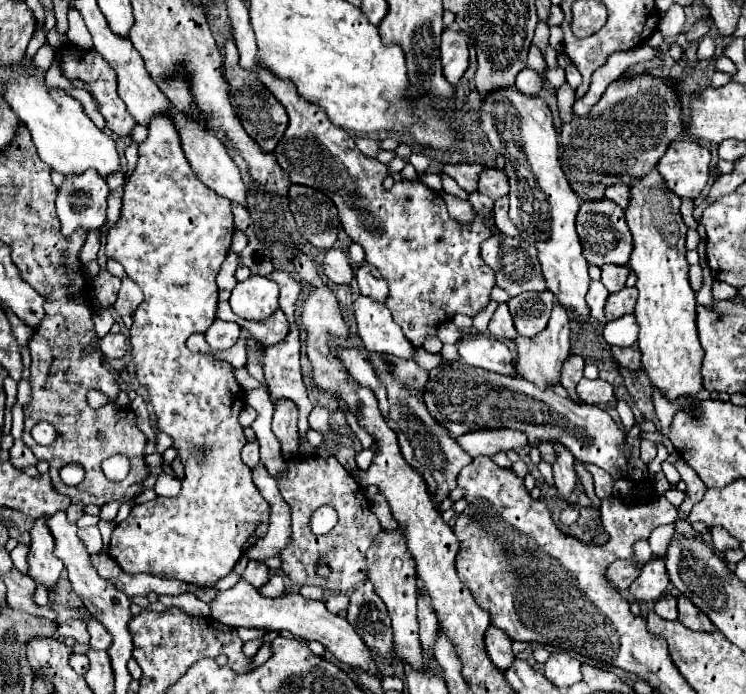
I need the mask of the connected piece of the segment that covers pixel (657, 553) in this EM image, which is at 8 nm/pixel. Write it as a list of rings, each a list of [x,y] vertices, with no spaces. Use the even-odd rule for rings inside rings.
[[[673,524],[659,526],[653,530],[648,540],[653,558],[665,556],[668,544],[675,534],[676,531]]]

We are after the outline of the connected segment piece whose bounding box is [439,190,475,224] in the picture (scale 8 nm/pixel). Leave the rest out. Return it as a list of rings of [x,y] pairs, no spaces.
[[[441,190],[439,194],[443,198],[452,219],[461,222],[461,224],[468,224],[474,220],[475,211],[468,200],[457,198],[444,190]]]

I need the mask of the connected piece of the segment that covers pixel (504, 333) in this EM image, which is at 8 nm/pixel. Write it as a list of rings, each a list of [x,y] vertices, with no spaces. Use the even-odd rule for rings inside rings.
[[[507,304],[497,306],[497,310],[495,310],[495,314],[493,314],[491,322],[489,322],[489,334],[497,336],[497,338],[509,338],[509,340],[515,338],[517,330],[513,326],[513,318],[509,314]]]

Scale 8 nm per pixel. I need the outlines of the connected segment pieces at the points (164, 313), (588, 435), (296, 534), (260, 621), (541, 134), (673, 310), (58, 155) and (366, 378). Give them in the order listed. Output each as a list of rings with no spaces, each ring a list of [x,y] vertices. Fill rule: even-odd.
[[[153,118],[151,126],[149,126],[149,136],[145,142],[141,142],[139,146],[139,162],[135,172],[129,176],[125,192],[123,192],[123,206],[121,206],[121,216],[119,222],[105,234],[105,254],[109,260],[117,260],[119,264],[123,264],[127,278],[133,280],[141,290],[143,290],[143,302],[139,304],[139,308],[133,314],[133,326],[131,326],[131,354],[133,354],[133,364],[135,364],[135,374],[137,374],[137,382],[149,392],[151,396],[151,406],[155,410],[155,418],[157,418],[157,428],[159,432],[165,432],[173,438],[173,448],[179,452],[179,458],[185,464],[185,476],[183,476],[183,486],[181,486],[181,494],[175,498],[155,498],[153,502],[145,502],[145,504],[135,504],[131,514],[115,526],[113,534],[111,534],[111,542],[109,542],[109,556],[121,566],[123,572],[129,574],[137,574],[137,572],[147,572],[159,578],[167,578],[167,580],[181,580],[181,582],[195,582],[195,584],[205,584],[205,586],[213,586],[219,578],[225,578],[233,566],[237,564],[237,560],[259,540],[267,534],[269,530],[269,516],[271,516],[271,508],[265,502],[265,498],[261,496],[261,492],[257,490],[253,478],[251,478],[251,470],[249,466],[241,460],[241,448],[245,444],[245,434],[243,434],[243,426],[239,424],[239,414],[245,408],[245,392],[243,388],[237,384],[235,380],[235,370],[229,362],[225,360],[217,360],[209,354],[201,354],[201,352],[191,352],[187,348],[187,338],[195,332],[201,332],[201,326],[211,326],[217,318],[217,284],[215,284],[215,276],[223,264],[223,260],[229,254],[231,248],[231,236],[233,236],[233,214],[231,214],[231,202],[223,196],[219,196],[215,190],[209,190],[191,170],[183,150],[181,150],[181,142],[179,142],[179,134],[175,134],[175,126],[171,126],[171,122],[167,122],[167,118]]]
[[[441,362],[429,370],[429,380],[423,390],[423,400],[435,418],[459,438],[465,432],[479,428],[515,428],[527,434],[531,446],[531,460],[539,464],[535,448],[537,440],[553,440],[563,444],[581,462],[597,464],[614,480],[627,475],[627,460],[621,450],[625,434],[617,428],[613,418],[597,406],[581,406],[569,398],[561,398],[553,388],[541,390],[537,384],[523,376],[495,374],[479,368],[471,368],[465,362]],[[577,448],[577,450],[575,450]]]
[[[303,456],[287,460],[289,470],[285,478],[279,478],[279,490],[287,504],[293,508],[291,514],[291,530],[293,542],[281,552],[283,570],[291,576],[291,580],[299,586],[323,586],[333,592],[349,592],[367,580],[367,550],[375,544],[375,538],[381,534],[381,524],[377,516],[369,510],[369,502],[363,494],[363,488],[357,480],[339,464],[335,456],[319,458],[319,456]],[[321,506],[333,506],[339,514],[339,522],[335,528],[323,536],[315,536],[309,528],[311,516]],[[321,556],[327,556],[327,564],[331,566],[331,576],[321,578],[315,574],[315,566]]]
[[[241,580],[237,586],[233,586],[231,590],[225,592],[217,592],[215,600],[209,604],[211,610],[211,618],[231,626],[231,628],[239,628],[239,626],[247,626],[247,628],[263,628],[263,630],[289,630],[293,634],[293,638],[297,640],[317,640],[321,644],[327,646],[327,650],[339,660],[345,662],[349,666],[361,668],[363,672],[367,672],[373,678],[383,678],[381,670],[377,668],[377,662],[373,658],[373,652],[367,648],[367,644],[359,638],[359,634],[353,630],[353,626],[327,610],[327,606],[321,600],[309,600],[303,598],[301,594],[285,594],[281,598],[265,598],[261,596],[261,592],[253,586],[249,586],[247,582]]]
[[[499,88],[489,92],[481,100],[479,108],[481,118],[481,130],[487,134],[493,150],[505,158],[505,174],[509,178],[509,218],[517,226],[523,240],[531,242],[539,252],[539,262],[543,266],[543,276],[547,280],[547,288],[555,294],[557,302],[565,308],[575,308],[579,314],[579,320],[585,320],[589,316],[585,294],[589,288],[589,274],[587,274],[587,260],[581,254],[581,244],[575,232],[575,216],[581,206],[579,194],[571,190],[571,184],[561,168],[559,160],[559,134],[553,126],[553,114],[549,104],[539,96],[521,94],[517,88]]]
[[[657,172],[657,178],[639,178],[631,186],[631,202],[625,210],[629,230],[633,234],[633,252],[631,252],[631,270],[637,274],[637,290],[639,298],[635,304],[635,318],[639,324],[639,350],[641,350],[641,362],[643,370],[649,374],[649,380],[653,386],[657,386],[667,398],[675,400],[677,396],[695,396],[701,388],[701,360],[703,360],[703,348],[699,344],[697,336],[697,322],[695,322],[695,292],[689,286],[689,264],[685,260],[685,236],[687,226],[679,214],[681,200],[671,194],[667,188],[667,182]]]
[[[11,78],[5,84],[3,98],[15,110],[19,120],[29,128],[39,158],[49,164],[51,170],[63,176],[81,176],[85,170],[95,170],[103,180],[115,172],[121,172],[115,140],[99,130],[83,112],[81,102],[63,90],[47,90],[45,82],[37,78]]]
[[[337,348],[337,356],[343,360],[345,368],[349,370],[349,374],[361,384],[361,386],[369,386],[377,400],[379,400],[379,408],[387,418],[387,410],[389,410],[389,402],[387,402],[387,394],[383,390],[383,384],[375,378],[375,372],[371,370],[371,364],[367,362],[367,350],[365,348]]]

